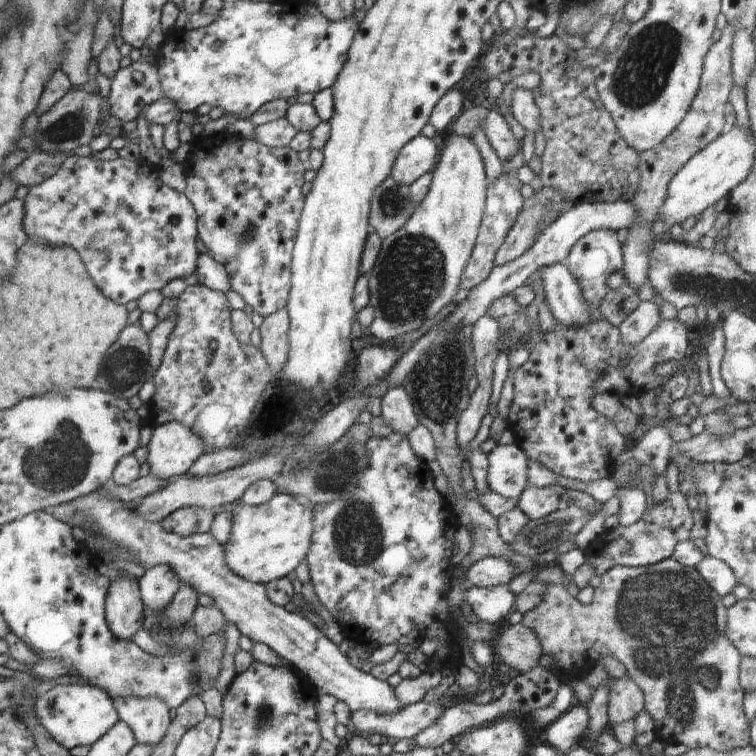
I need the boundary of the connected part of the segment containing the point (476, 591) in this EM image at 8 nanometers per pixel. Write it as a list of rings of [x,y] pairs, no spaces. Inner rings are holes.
[[[508,585],[493,588],[468,586],[465,598],[480,621],[503,626],[515,605],[516,596],[509,590]]]

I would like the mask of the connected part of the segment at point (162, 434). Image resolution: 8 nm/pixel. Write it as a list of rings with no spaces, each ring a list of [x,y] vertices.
[[[176,421],[153,426],[152,430],[147,443],[149,474],[162,481],[176,481],[203,454],[202,440]]]

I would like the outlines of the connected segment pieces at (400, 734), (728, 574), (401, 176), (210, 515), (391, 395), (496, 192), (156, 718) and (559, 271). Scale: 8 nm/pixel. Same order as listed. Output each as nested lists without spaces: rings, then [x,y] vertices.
[[[424,700],[412,705],[406,705],[402,710],[396,712],[394,715],[377,714],[369,709],[359,709],[351,714],[352,722],[356,727],[358,735],[362,733],[378,733],[386,739],[396,738],[396,740],[404,738],[415,738],[420,732],[427,730],[435,721],[438,721],[448,706],[453,706],[453,703],[447,703],[444,706],[437,702],[424,703]]]
[[[706,555],[695,567],[721,597],[732,593],[737,584],[733,570],[723,560]]]
[[[423,135],[410,140],[394,162],[391,178],[400,185],[410,187],[424,174],[432,173],[437,166],[439,146]]]
[[[183,507],[166,516],[161,526],[165,532],[180,537],[209,533],[214,516],[214,510]]]
[[[396,386],[381,394],[382,415],[384,423],[388,425],[393,433],[407,436],[417,425],[419,425],[411,398],[407,396],[404,388]]]
[[[516,171],[504,173],[497,179],[497,182],[490,183],[489,180],[487,182],[484,218],[482,218],[476,244],[474,250],[472,250],[472,256],[470,256],[466,268],[464,268],[461,283],[459,284],[462,295],[488,278],[488,275],[495,266],[494,258],[497,251],[504,243],[504,240],[506,240],[510,228],[514,226],[518,214],[523,210],[524,196],[521,195],[522,182],[518,180],[516,173]]]
[[[112,696],[121,722],[134,732],[136,743],[155,746],[164,738],[171,724],[170,709],[160,698]]]
[[[565,263],[544,268],[541,278],[546,304],[558,323],[570,328],[582,326],[589,321],[589,307],[580,285]]]

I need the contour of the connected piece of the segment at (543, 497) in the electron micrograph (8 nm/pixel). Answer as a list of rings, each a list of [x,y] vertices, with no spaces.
[[[527,485],[517,500],[517,508],[528,520],[545,518],[562,507],[559,496],[552,489],[552,486],[534,487]]]

